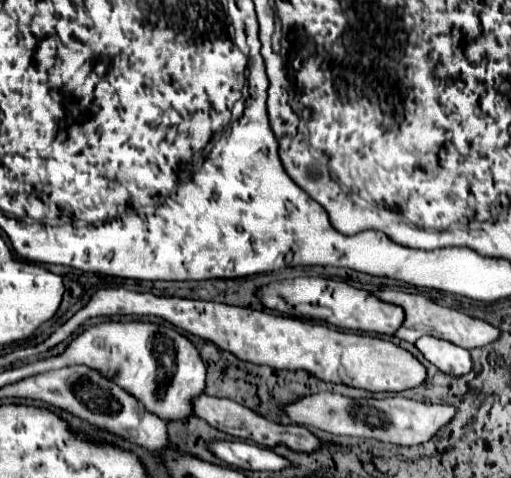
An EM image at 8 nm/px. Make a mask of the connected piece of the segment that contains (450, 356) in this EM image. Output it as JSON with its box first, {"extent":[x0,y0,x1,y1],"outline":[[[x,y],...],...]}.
{"extent":[415,335,473,377],"outline":[[[427,335],[427,337],[421,337],[415,345],[429,363],[433,363],[439,371],[447,375],[461,377],[473,369],[471,353],[455,343],[447,343],[447,341]]]}

